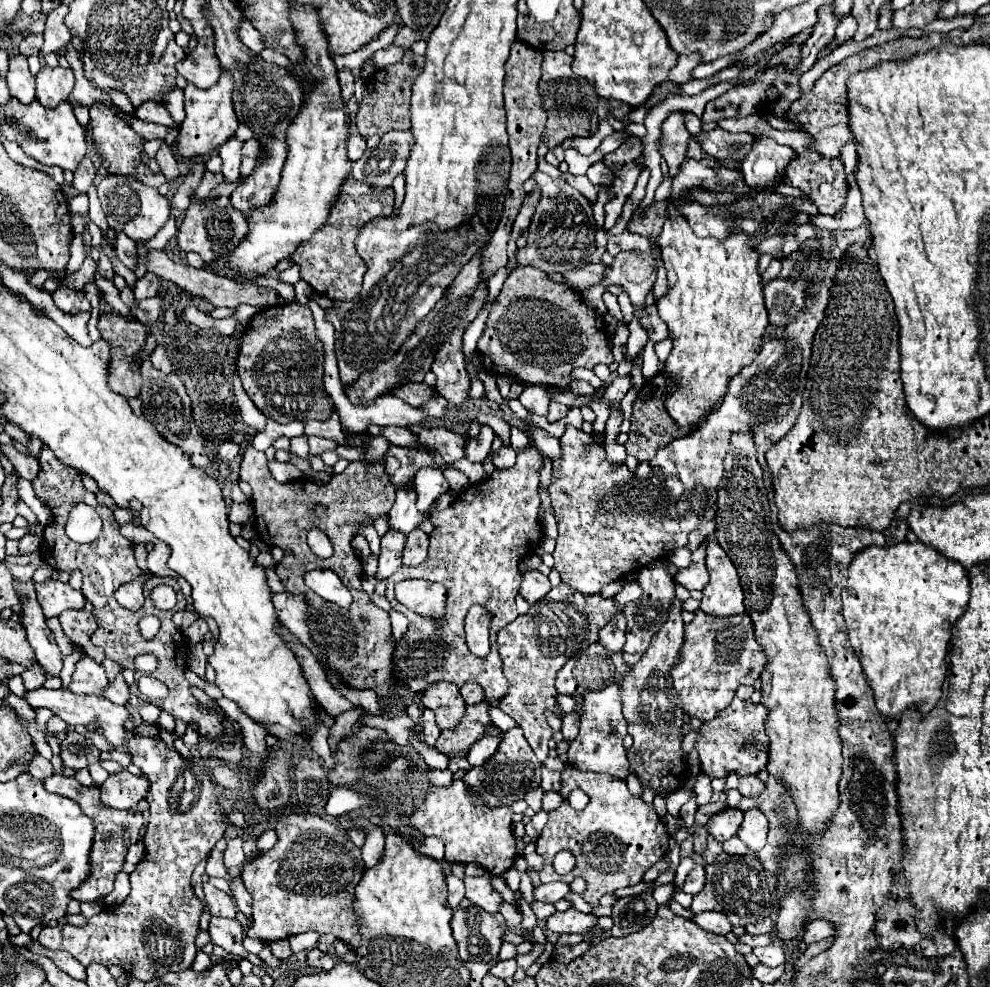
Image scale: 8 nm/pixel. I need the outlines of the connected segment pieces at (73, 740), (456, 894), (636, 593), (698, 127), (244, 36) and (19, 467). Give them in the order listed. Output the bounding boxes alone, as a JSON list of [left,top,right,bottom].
[[62,731,100,769],[446,873,464,907],[614,579,642,611],[685,112,702,135],[240,21,264,53],[2,445,40,481]]

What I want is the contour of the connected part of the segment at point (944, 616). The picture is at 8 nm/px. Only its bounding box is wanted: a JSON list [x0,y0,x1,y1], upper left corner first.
[842,541,968,719]

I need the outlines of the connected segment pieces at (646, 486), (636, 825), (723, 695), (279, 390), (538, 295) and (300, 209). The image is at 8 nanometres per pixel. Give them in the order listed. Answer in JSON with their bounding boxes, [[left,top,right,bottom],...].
[[548,339,800,595],[536,767,670,907],[672,609,764,723],[238,303,332,423],[478,265,614,389],[214,5,352,283]]

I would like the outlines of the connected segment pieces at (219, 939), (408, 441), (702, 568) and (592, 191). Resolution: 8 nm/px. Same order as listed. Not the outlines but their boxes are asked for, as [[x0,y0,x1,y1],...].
[[208,917,265,967],[368,425,416,447],[674,545,708,591],[562,171,598,203]]

